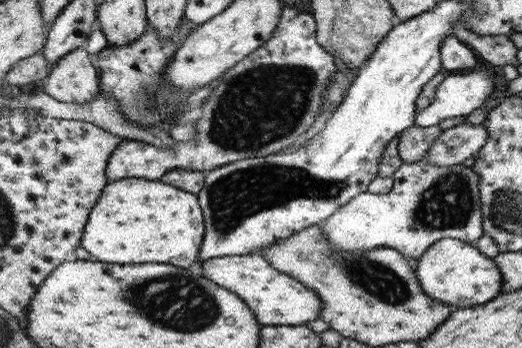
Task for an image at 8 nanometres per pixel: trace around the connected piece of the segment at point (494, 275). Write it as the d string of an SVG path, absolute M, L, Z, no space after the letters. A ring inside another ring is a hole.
M459 239L438 240L423 252L423 256L419 256L415 272L423 289L433 300L441 300L446 305L459 308L489 303L502 294L505 282L502 269L494 259L484 254L476 244Z

